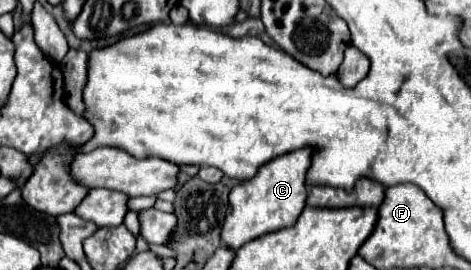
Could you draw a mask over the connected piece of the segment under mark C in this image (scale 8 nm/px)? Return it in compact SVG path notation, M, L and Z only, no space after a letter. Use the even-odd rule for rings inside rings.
M295 150L285 156L279 156L259 168L259 172L235 186L229 194L229 214L225 216L223 224L223 246L229 250L239 250L245 242L251 242L263 234L293 226L299 218L301 210L305 208L307 186L305 186L305 170L309 166L309 152Z

